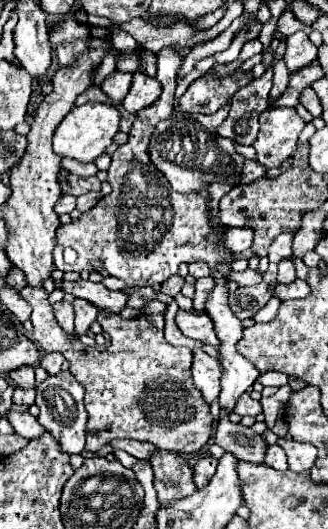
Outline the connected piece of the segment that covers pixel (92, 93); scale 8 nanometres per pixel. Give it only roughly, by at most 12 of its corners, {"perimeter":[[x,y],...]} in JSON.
{"perimeter":[[100,87],[86,89],[76,105],[88,101],[110,103],[110,99],[102,93]]}

